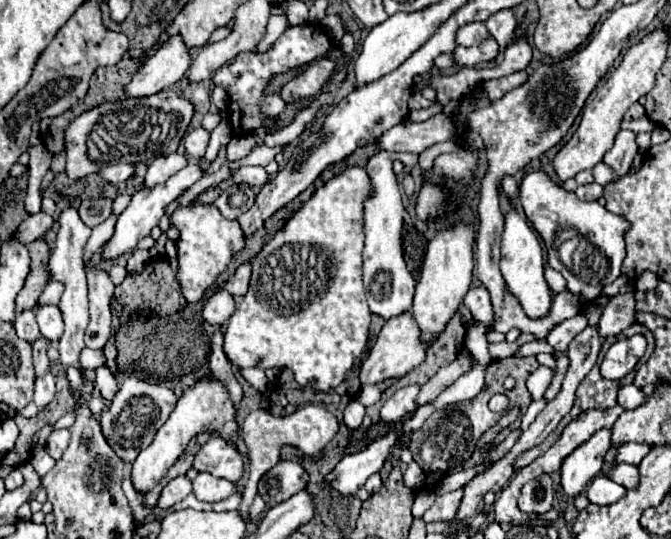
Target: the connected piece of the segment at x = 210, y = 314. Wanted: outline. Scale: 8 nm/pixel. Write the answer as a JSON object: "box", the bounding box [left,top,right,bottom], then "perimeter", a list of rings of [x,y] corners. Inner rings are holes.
{"box":[204,289,234,327],"perimeter":[[[218,289],[204,305],[204,319],[214,325],[214,327],[222,327],[230,315],[234,313],[234,297],[226,291],[226,289]]]}

